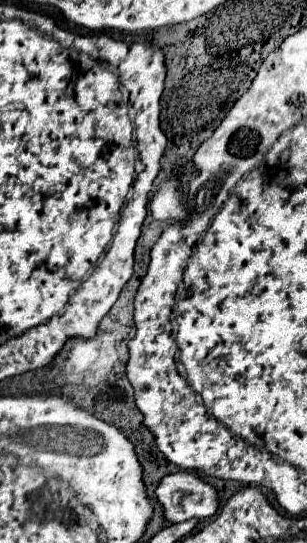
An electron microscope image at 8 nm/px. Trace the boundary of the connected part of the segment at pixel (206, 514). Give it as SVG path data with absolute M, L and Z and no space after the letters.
M178 472L162 478L156 496L170 522L184 522L190 518L210 518L218 510L218 490L194 472Z

